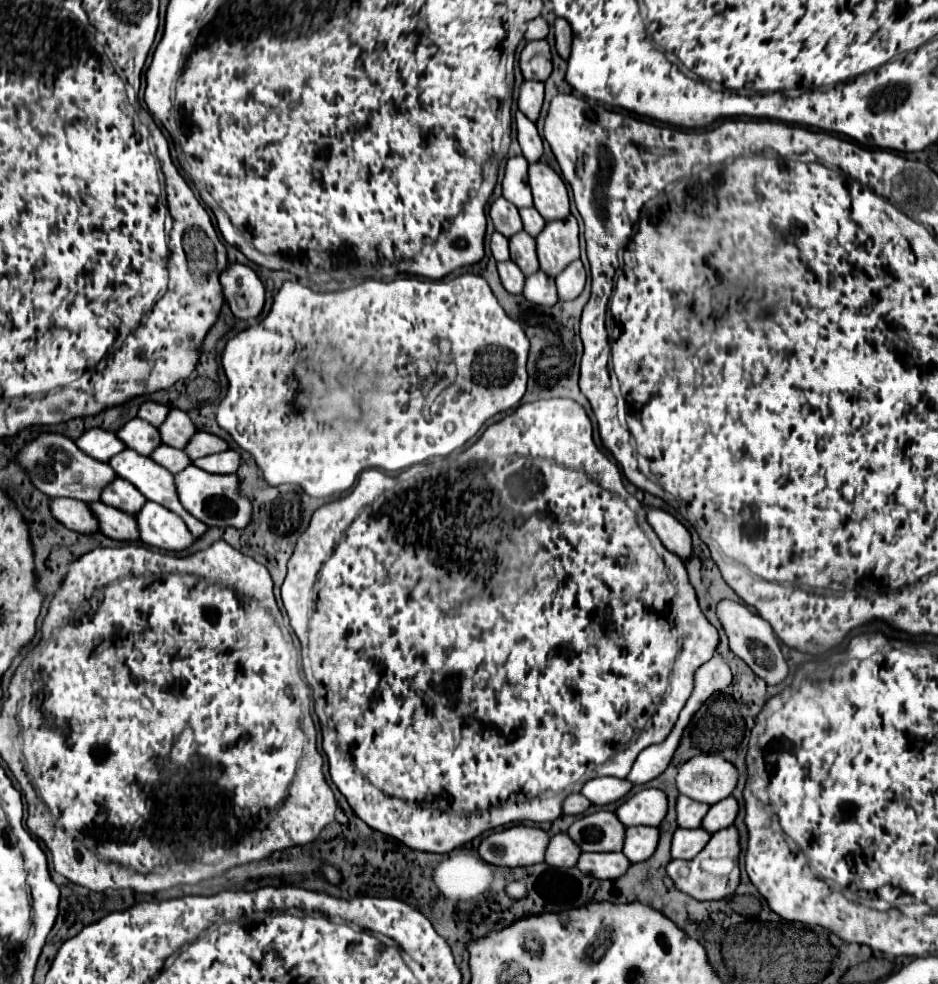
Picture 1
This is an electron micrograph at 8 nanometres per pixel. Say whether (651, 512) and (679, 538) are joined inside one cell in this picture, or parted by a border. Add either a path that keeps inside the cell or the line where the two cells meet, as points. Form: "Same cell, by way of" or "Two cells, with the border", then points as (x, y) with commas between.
Same cell, by way of (670, 527)

